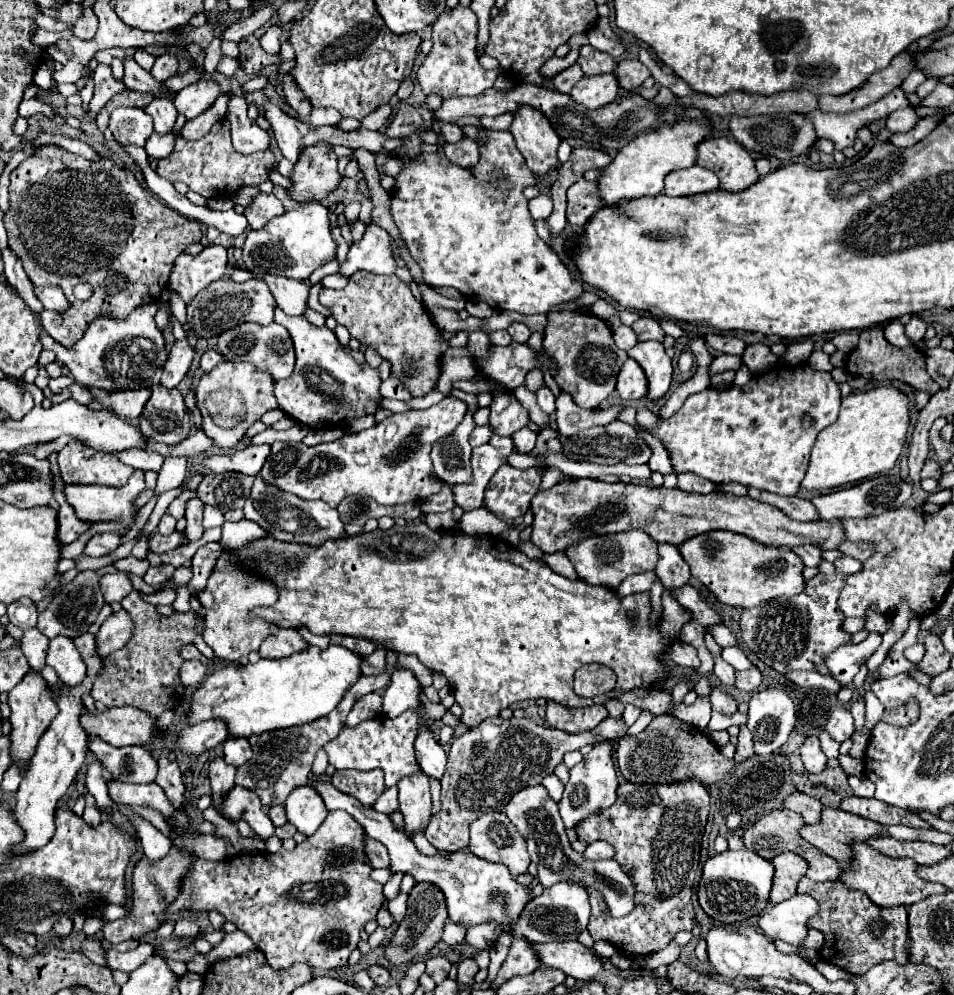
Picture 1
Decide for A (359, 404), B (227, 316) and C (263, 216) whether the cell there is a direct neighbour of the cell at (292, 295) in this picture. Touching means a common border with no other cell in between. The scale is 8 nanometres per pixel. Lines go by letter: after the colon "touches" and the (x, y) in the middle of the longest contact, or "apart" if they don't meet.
A: touches (287, 314)
B: touches (270, 290)
C: apart

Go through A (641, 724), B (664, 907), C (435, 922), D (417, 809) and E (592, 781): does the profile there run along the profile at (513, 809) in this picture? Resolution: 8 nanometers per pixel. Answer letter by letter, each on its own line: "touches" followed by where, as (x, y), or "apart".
A: apart
B: touches (603, 896)
C: apart
D: apart
E: touches (559, 815)

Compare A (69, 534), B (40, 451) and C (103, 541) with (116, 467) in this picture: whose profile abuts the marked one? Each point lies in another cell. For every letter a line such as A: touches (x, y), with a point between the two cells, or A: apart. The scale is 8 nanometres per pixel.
A: touches (59, 468)
B: touches (64, 445)
C: apart

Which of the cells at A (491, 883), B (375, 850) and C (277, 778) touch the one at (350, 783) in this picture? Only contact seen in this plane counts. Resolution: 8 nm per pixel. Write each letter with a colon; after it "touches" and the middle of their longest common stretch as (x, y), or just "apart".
A: touches (350, 795)
B: apart
C: apart

